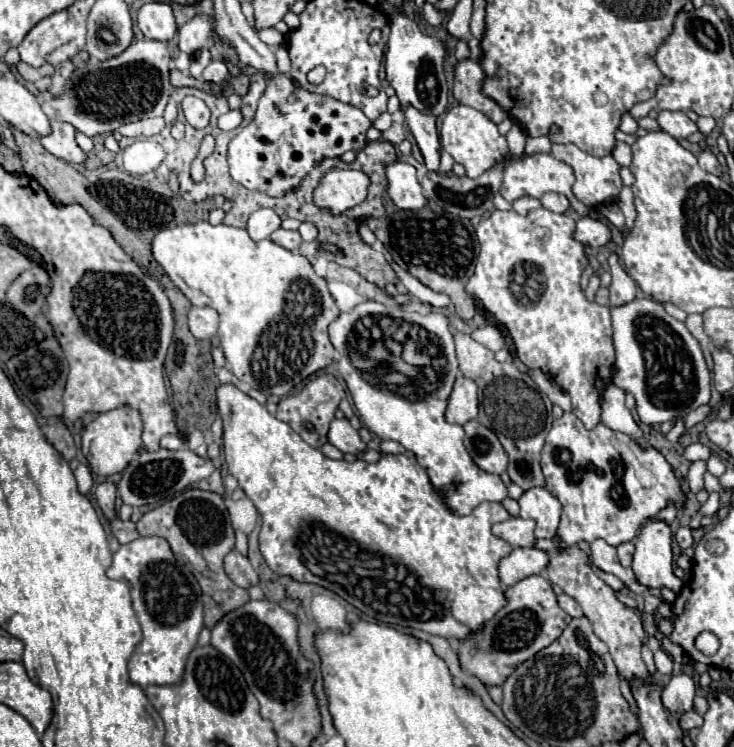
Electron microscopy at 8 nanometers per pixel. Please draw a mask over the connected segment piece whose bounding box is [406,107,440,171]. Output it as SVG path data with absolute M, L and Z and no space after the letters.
M406 111L406 123L424 155L428 171L440 169L440 137L436 131L436 119L430 115L420 115L420 111Z

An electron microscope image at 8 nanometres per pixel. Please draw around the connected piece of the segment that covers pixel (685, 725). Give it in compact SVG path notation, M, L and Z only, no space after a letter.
M686 711L686 713L682 713L682 717L680 717L680 727L682 727L684 731L690 731L690 729L694 729L694 727L700 727L700 723L702 723L702 717L700 717L696 711Z

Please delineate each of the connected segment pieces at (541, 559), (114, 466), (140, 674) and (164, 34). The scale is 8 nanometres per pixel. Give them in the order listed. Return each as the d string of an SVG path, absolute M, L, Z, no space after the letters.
M536 547L514 549L508 557L500 561L500 581L502 585L514 585L530 575L540 575L550 563L550 555Z
M128 405L100 413L82 431L82 453L88 459L92 473L96 475L122 473L140 447L142 447L142 419L140 413Z
M138 537L120 545L106 575L130 583L132 605L144 633L128 663L130 681L140 687L178 683L184 675L188 651L196 645L198 633L204 625L202 593L196 577L176 561L168 541L162 537Z
M150 1L144 3L138 11L138 27L148 39L170 41L176 35L176 21L170 3Z

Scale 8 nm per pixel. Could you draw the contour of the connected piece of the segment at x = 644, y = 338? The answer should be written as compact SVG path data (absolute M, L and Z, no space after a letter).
M636 297L630 303L610 307L612 327L614 327L614 349L616 349L616 363L612 383L622 391L630 391L636 399L636 411L642 423L654 425L664 423L674 417L686 417L692 409L706 405L710 401L710 371L706 367L700 343L688 331L688 327L666 313L660 301L650 297Z

